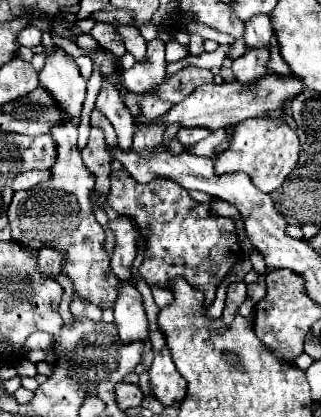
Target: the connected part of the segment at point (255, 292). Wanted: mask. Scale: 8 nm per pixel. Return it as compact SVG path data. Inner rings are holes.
M260 275L258 281L248 283L248 295L252 297L254 303L258 303L258 301L264 297L264 277L266 277L266 275Z

